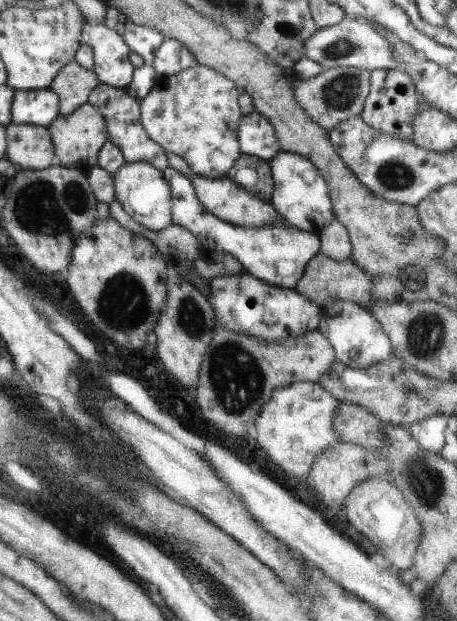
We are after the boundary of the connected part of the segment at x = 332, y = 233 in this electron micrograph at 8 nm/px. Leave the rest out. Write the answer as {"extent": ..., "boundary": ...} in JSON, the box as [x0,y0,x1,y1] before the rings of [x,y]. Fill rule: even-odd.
{"extent":[318,220,352,262],"boundary":[[[333,220],[318,235],[321,240],[320,253],[338,262],[352,258],[352,243],[347,229],[341,222]]]}

